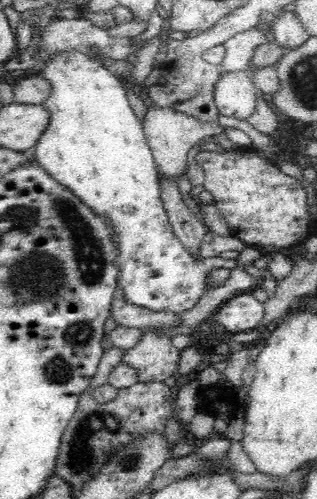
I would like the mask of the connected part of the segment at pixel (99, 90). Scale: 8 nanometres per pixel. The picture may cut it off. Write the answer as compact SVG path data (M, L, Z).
M78 49L62 50L45 61L38 72L40 78L48 79L49 96L43 103L48 109L50 122L34 145L34 160L83 200L92 212L103 213L110 220L111 228L115 229L115 247L119 251L119 259L116 260L116 265L120 266L117 284L130 304L154 312L187 311L196 306L198 299L206 292L206 274L216 268L232 270L237 266L237 260L224 260L218 256L200 257L199 260L176 237L161 199L156 163L143 124L136 117L127 97L127 89L100 62L90 60L86 54Z

